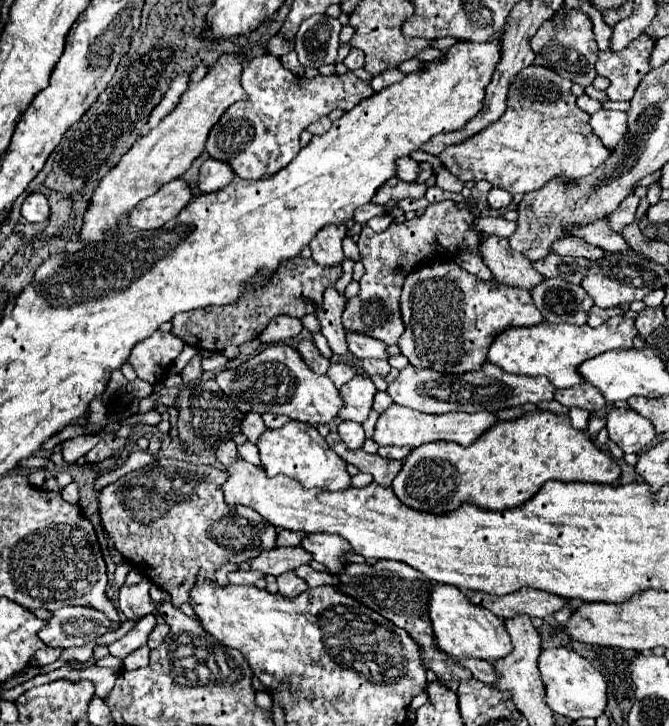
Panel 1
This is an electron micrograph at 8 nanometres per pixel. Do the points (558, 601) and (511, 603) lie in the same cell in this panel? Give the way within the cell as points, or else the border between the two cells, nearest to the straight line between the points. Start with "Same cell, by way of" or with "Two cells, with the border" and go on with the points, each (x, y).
Same cell, by way of (535, 606)

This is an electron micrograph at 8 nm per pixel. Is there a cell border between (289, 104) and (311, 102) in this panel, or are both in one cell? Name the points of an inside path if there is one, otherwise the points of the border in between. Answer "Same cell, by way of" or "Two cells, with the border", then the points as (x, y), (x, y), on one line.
Same cell, by way of (300, 100)

